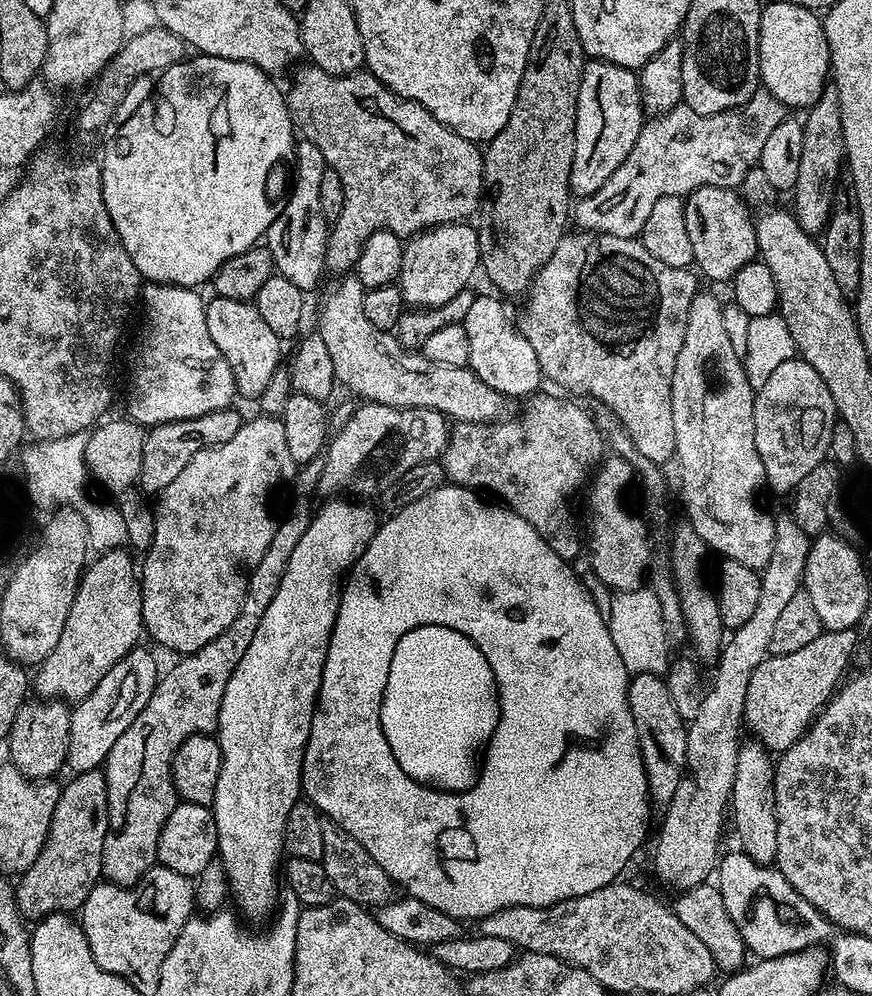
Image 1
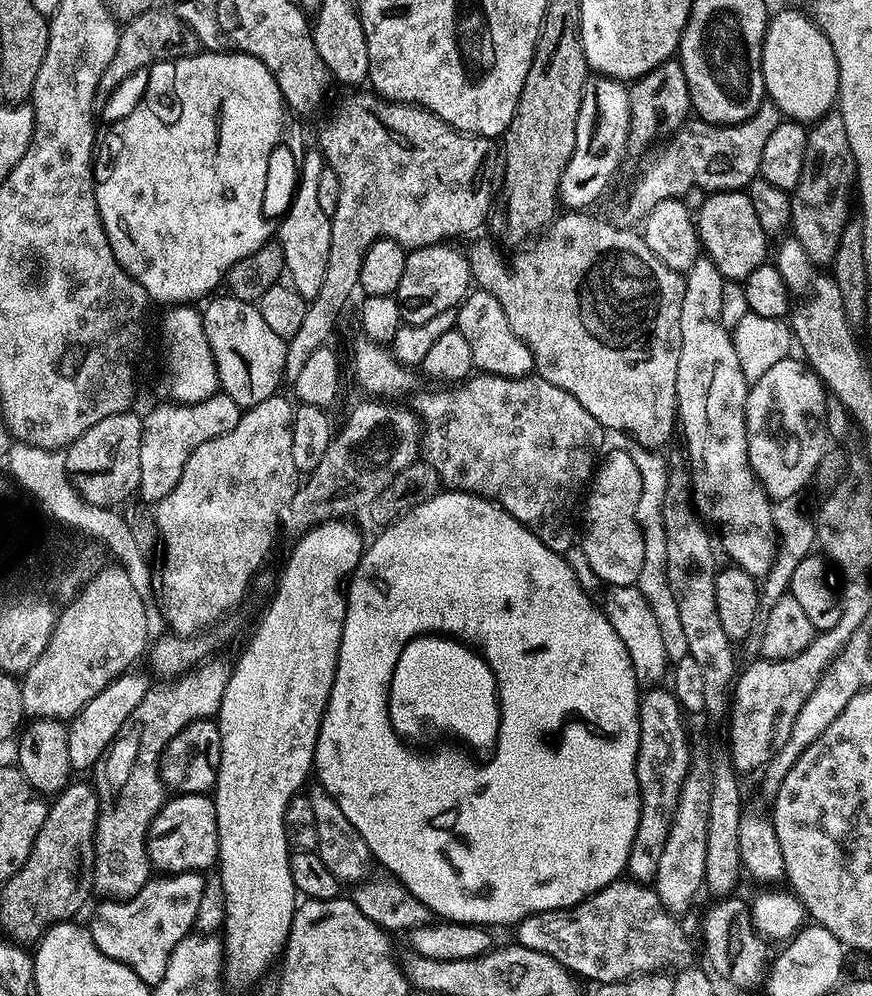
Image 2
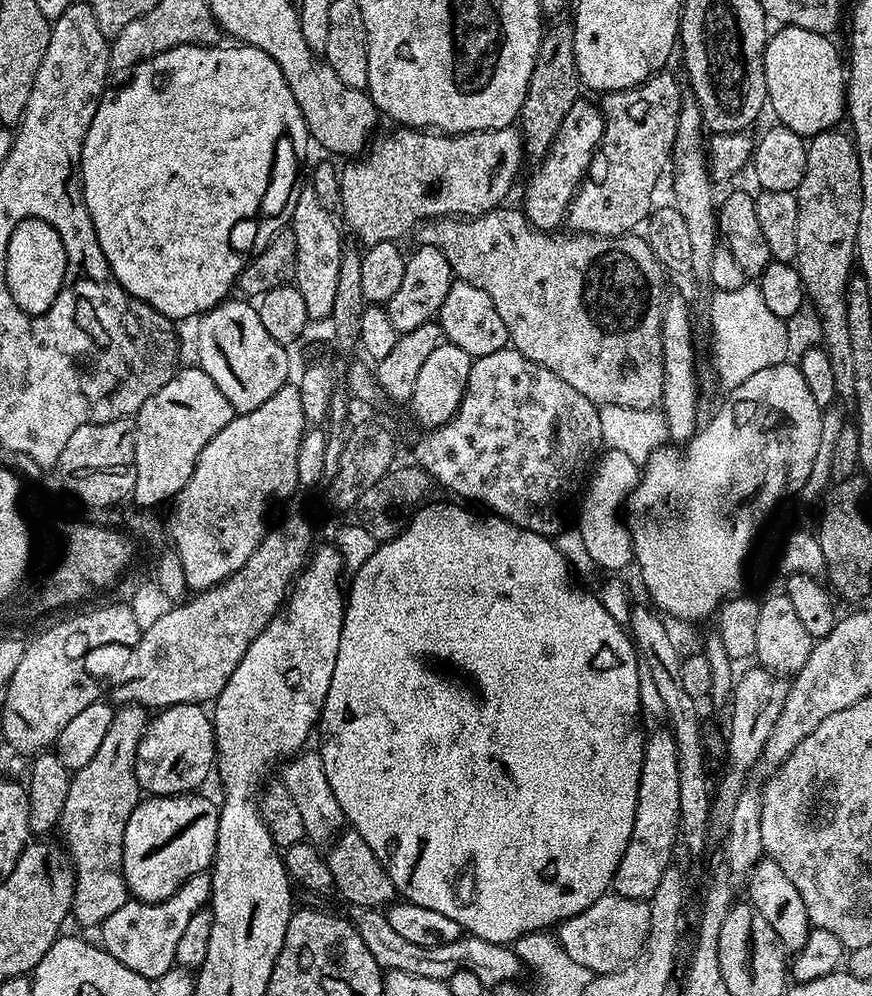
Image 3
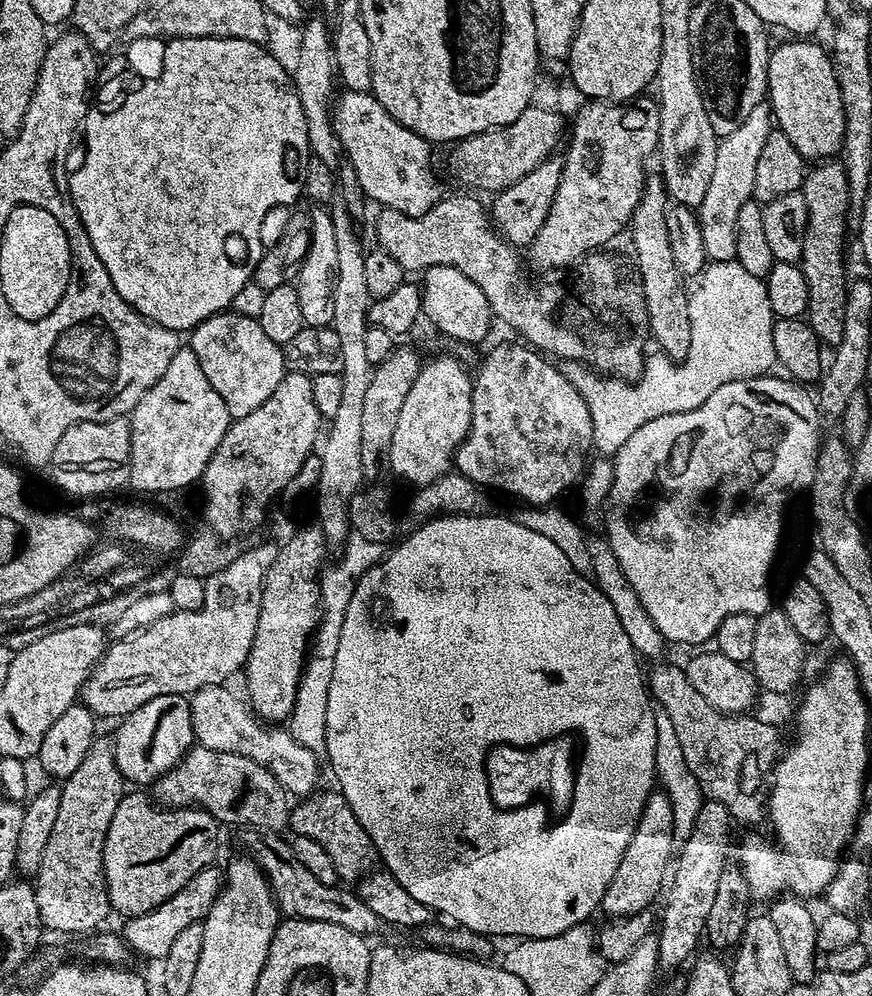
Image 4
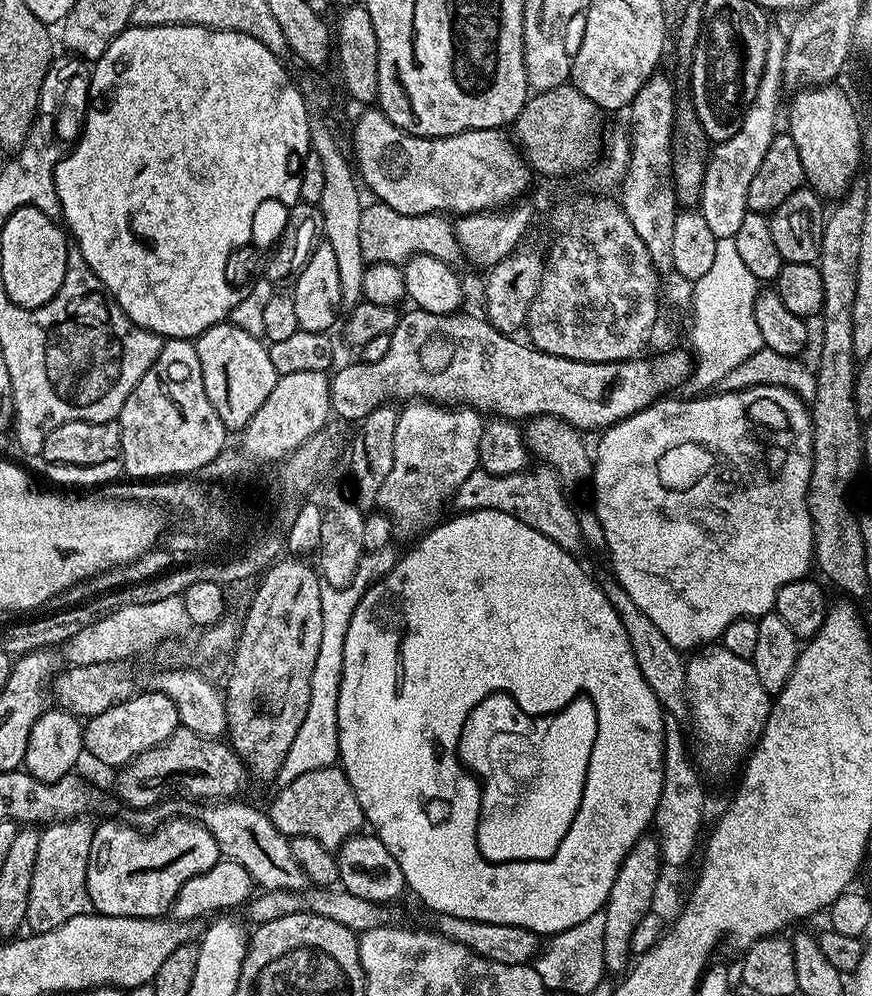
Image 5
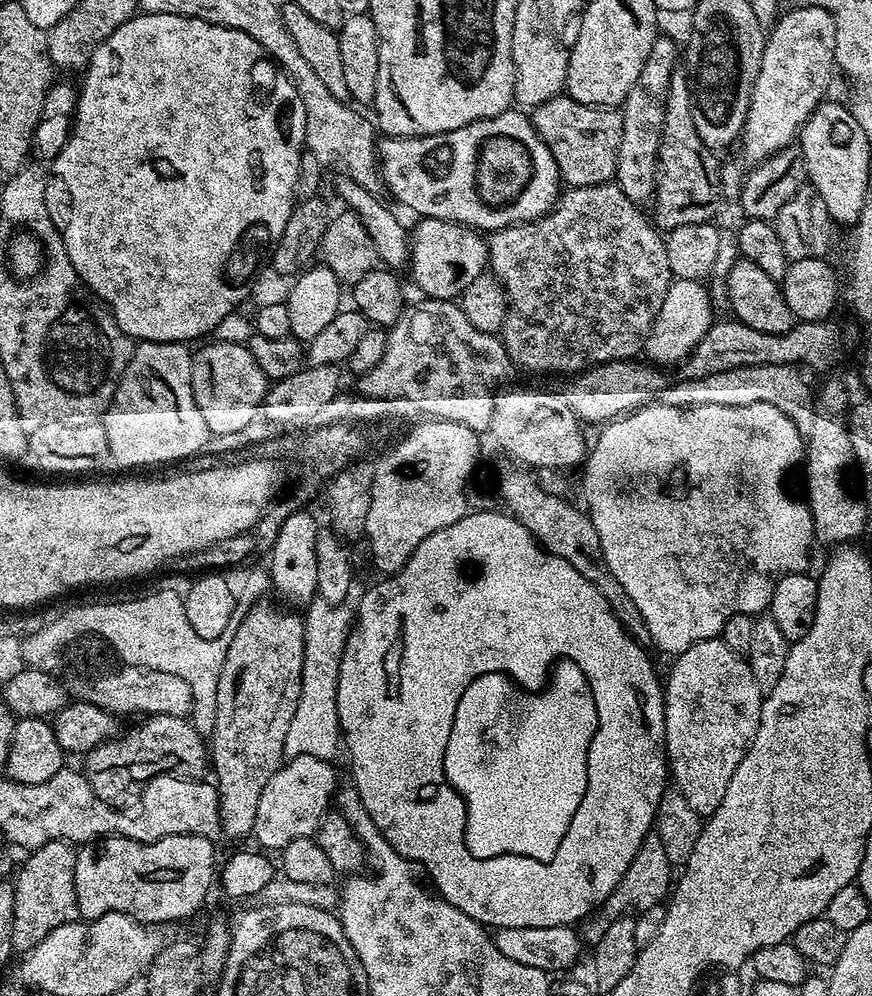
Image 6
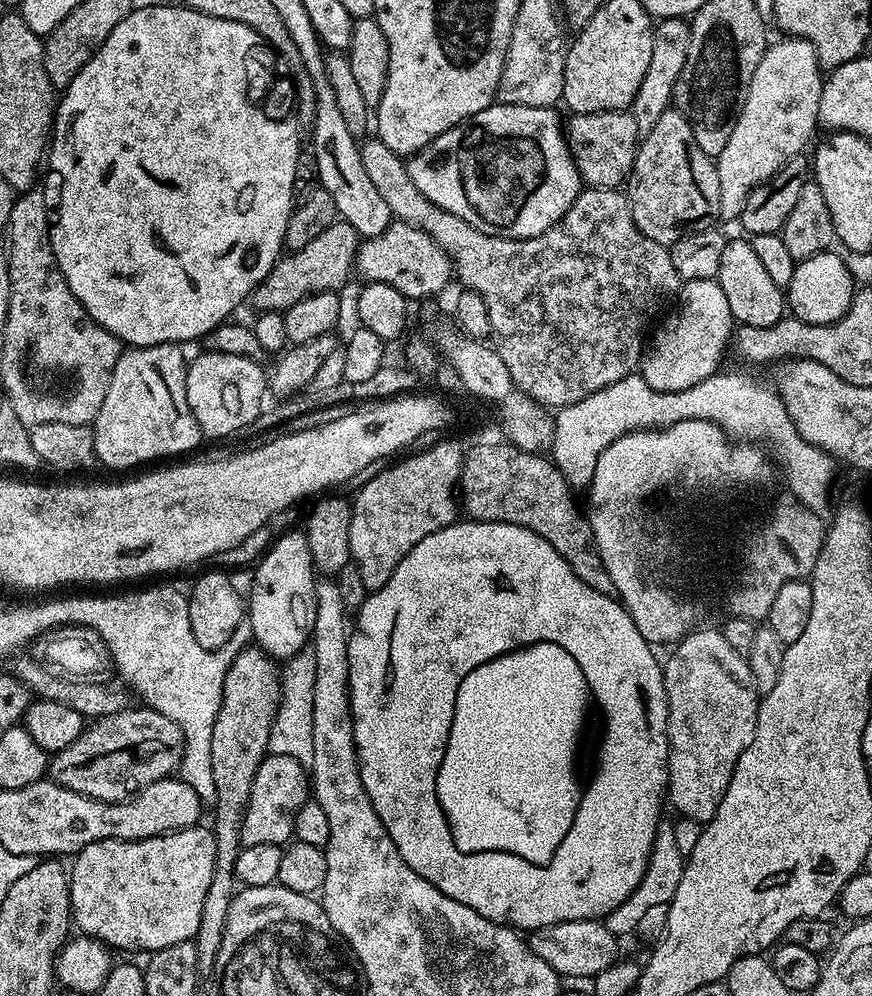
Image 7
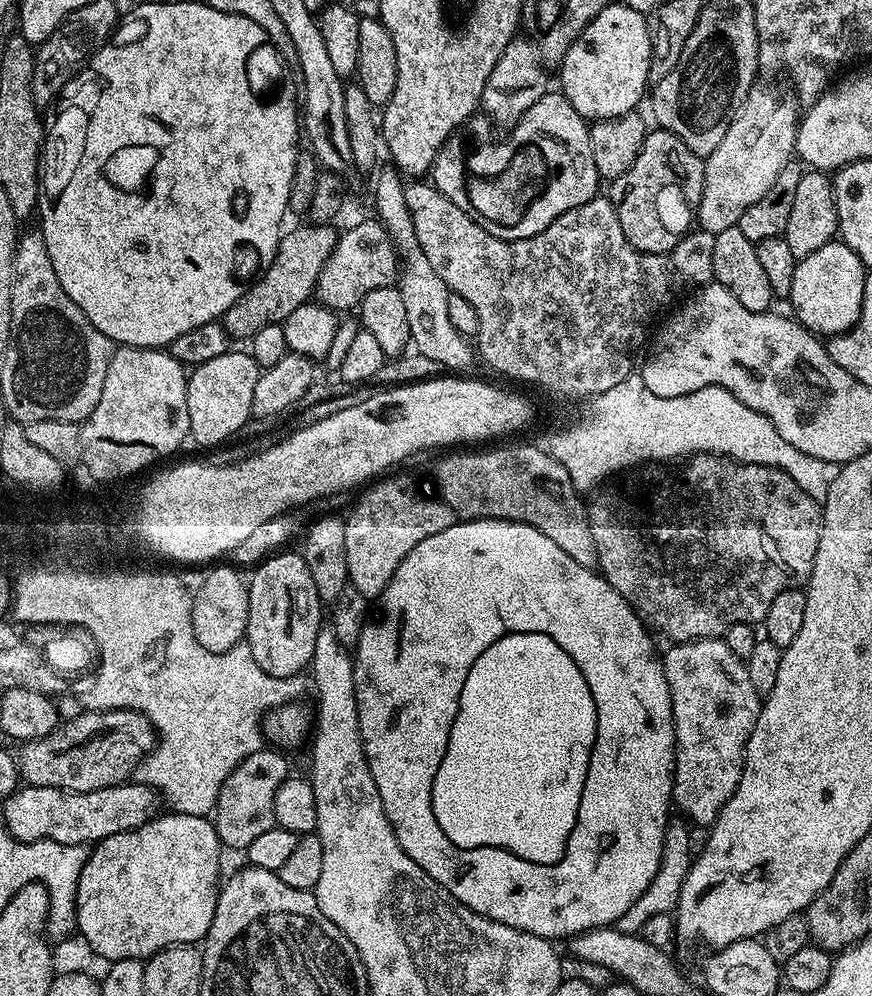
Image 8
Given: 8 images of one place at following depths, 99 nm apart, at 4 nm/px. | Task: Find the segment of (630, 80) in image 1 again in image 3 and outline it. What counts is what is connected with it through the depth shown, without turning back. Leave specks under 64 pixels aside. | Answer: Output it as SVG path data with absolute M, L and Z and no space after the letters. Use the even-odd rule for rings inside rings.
M581 98L570 106L570 114L562 118L562 126L558 134L554 134L554 142L547 156L539 161L540 169L528 180L528 189L524 192L522 211L528 223L537 232L555 233L559 224L565 223L568 207L579 190L581 182L588 174L592 156L604 133L604 116L599 107L587 98Z

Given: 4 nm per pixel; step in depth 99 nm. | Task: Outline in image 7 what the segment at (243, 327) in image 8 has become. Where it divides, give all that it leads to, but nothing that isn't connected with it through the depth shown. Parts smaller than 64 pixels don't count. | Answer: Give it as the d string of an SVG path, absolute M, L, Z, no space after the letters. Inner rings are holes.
M337 219L314 242L302 246L287 254L281 255L270 274L252 291L250 304L256 307L257 313L283 312L285 308L294 306L294 302L302 302L302 298L313 296L319 292L336 292L351 277L356 263L356 252L360 249L361 237L357 236L354 226L342 219Z

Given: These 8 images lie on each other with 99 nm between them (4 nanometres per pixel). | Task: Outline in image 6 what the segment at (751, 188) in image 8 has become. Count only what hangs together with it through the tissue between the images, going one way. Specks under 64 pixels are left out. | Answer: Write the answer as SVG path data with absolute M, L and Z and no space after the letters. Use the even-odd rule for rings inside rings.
M793 8L781 15L772 25L764 42L764 53L750 94L750 106L742 133L744 156L749 165L755 166L770 158L778 150L789 147L799 137L800 128L810 114L825 99L824 91L832 84L832 72L837 67L835 60L835 18L826 9Z

